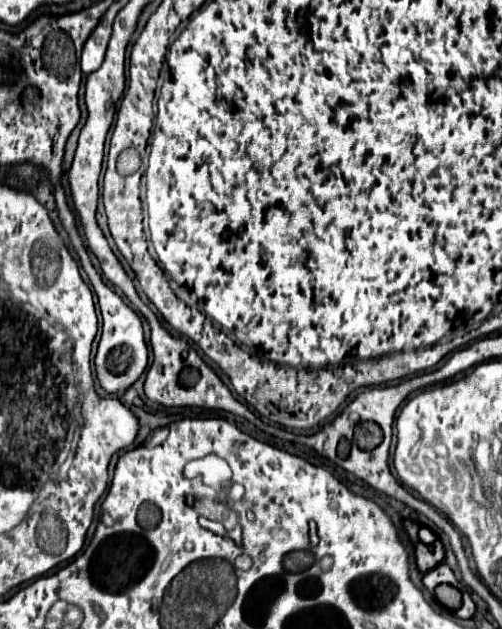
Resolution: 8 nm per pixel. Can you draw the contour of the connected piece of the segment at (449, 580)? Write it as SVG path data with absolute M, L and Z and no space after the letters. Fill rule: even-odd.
M441 564L433 570L429 570L427 574L423 574L423 584L429 592L435 592L435 588L439 584L451 584L451 586L459 586L459 580L455 578L455 574L451 572L451 568L447 564Z

